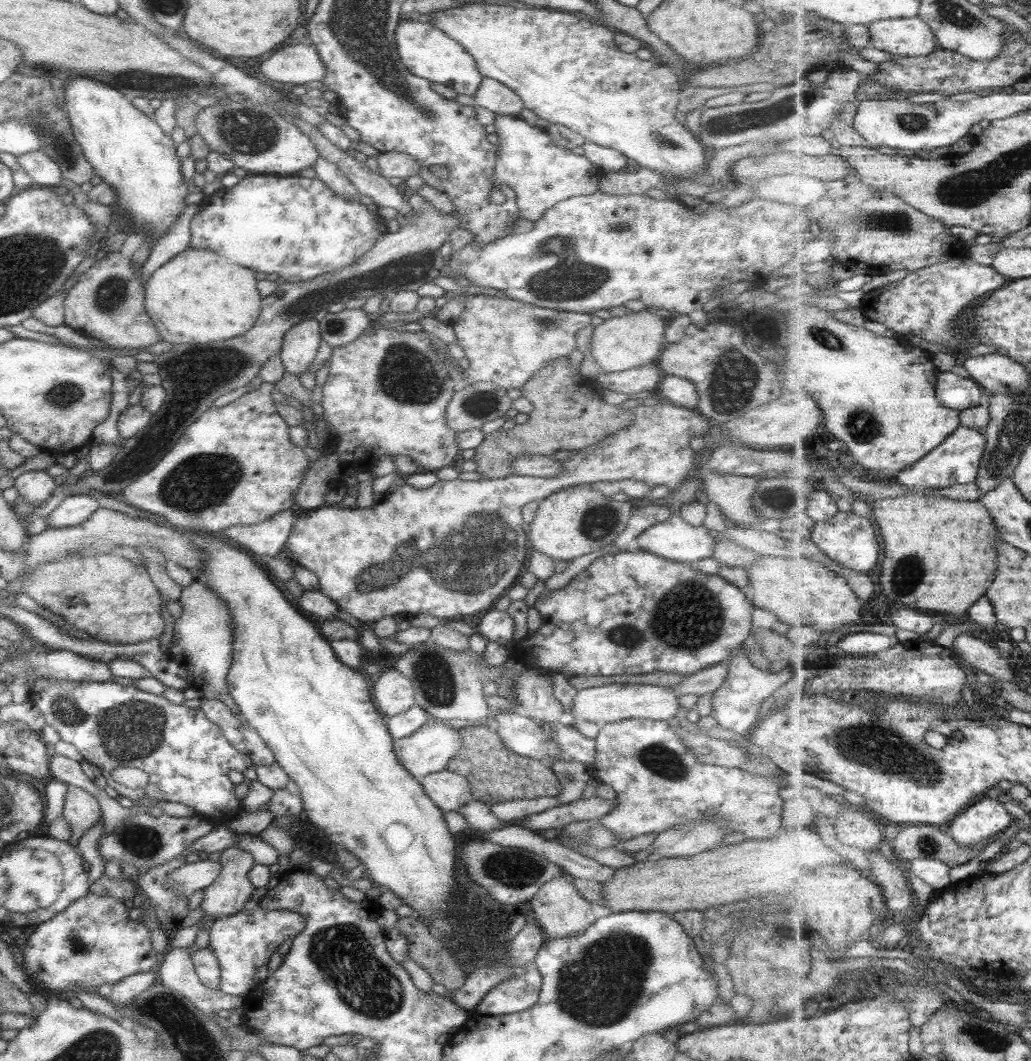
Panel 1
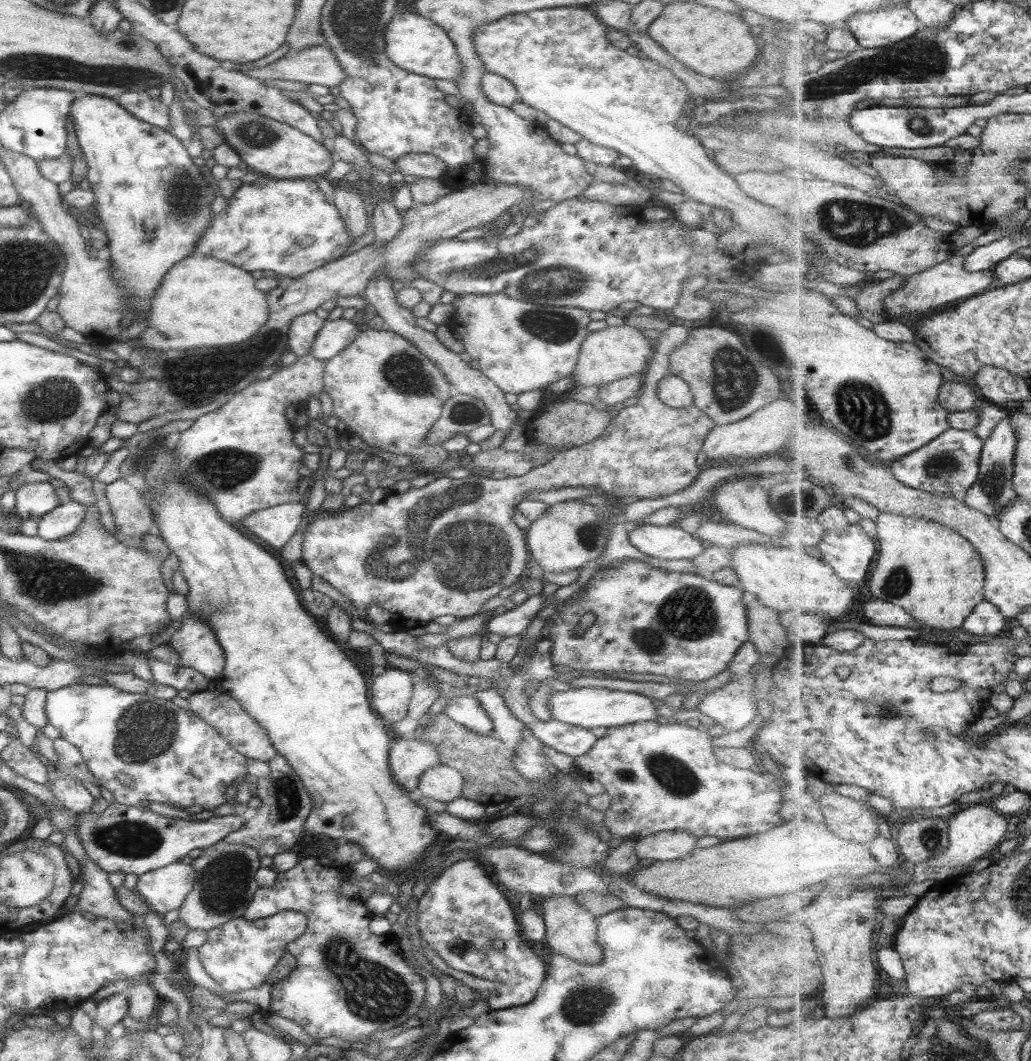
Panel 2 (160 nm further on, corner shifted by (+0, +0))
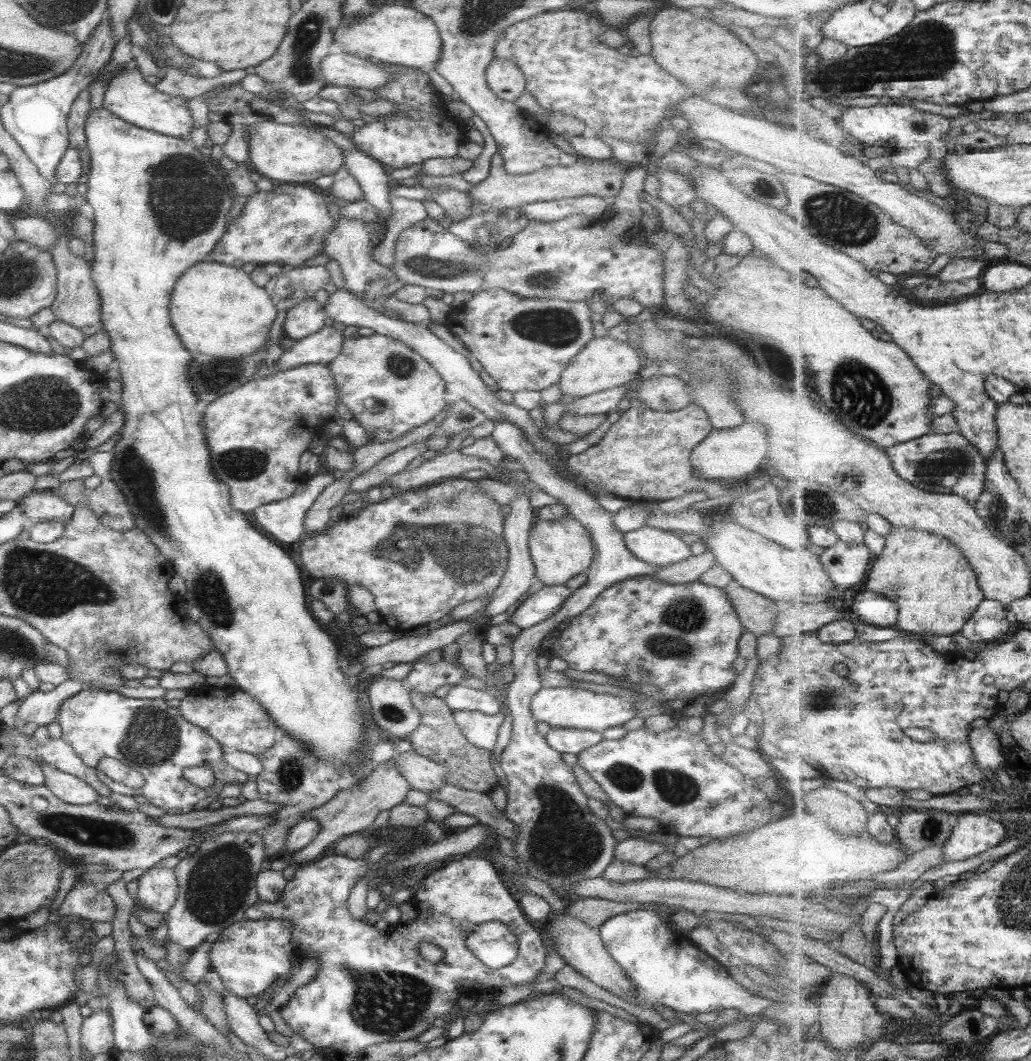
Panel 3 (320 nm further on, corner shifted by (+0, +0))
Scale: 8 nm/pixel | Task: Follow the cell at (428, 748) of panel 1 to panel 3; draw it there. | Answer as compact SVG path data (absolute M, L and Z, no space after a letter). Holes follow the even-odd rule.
M394 757L385 763L378 765L375 763L370 773L366 777L363 777L358 783L354 783L336 792L330 801L325 802L325 804L322 804L320 807L303 813L303 819L315 818L315 821L319 822L321 826L319 834L315 836L310 844L296 851L292 856L289 856L289 858L273 860L269 869L281 873L285 865L307 865L307 863L317 860L317 856L336 841L368 828L368 826L373 823L378 812L383 812L383 810L387 810L392 806L404 802L405 793L409 789L411 789L410 786L397 772L396 766L394 766Z

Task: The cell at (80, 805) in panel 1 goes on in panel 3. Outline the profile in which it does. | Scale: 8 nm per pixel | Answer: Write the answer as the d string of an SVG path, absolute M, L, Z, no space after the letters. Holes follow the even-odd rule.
M48 764L40 765L45 785L51 794L67 804L91 804L97 800L96 790L76 776L67 775Z

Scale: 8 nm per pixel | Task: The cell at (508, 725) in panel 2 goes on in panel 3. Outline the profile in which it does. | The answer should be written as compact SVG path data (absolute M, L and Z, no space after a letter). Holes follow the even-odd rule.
M466 684L453 685L441 699L451 712L473 711L491 716L499 710L492 690L472 689Z

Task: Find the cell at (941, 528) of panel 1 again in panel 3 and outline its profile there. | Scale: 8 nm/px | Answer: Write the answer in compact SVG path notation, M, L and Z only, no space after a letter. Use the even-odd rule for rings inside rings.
M894 526L886 537L885 547L874 559L866 581L867 589L883 594L899 604L899 622L895 628L924 639L931 635L962 632L965 622L986 599L965 553L946 536L915 528Z

